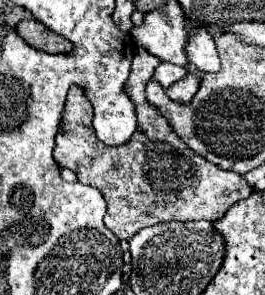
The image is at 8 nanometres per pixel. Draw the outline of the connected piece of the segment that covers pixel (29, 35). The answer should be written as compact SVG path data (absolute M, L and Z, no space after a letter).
M22 20L16 26L16 32L20 38L24 38L26 44L30 44L32 48L42 50L42 52L58 54L58 52L70 52L70 48L72 48L66 38L48 30L44 24L40 24L36 20Z

